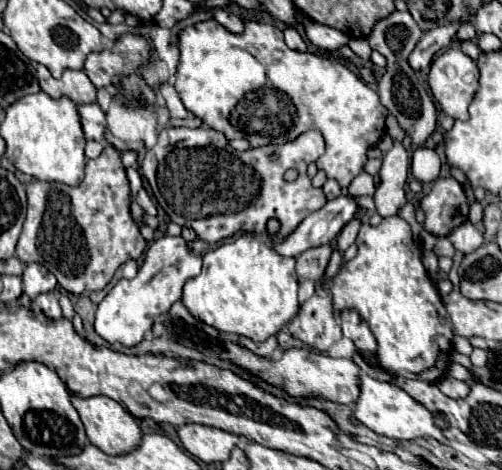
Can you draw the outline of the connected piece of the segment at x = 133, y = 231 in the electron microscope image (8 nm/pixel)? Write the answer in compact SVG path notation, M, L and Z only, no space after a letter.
M105 146L101 156L87 162L85 178L79 186L67 186L61 182L39 182L33 180L27 186L27 220L23 224L21 238L17 242L17 258L23 264L45 264L59 282L59 286L75 296L93 290L103 290L113 278L115 270L127 260L137 260L143 256L147 246L139 228L135 226L129 212L129 184L125 176L125 168L121 164L119 152L113 146Z

